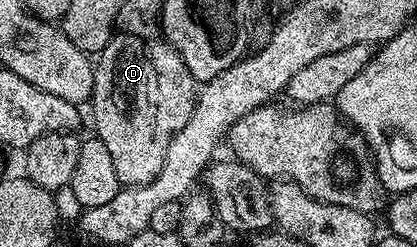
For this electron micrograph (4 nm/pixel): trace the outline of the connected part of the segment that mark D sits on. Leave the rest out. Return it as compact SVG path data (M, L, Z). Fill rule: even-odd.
M118 32L107 43L107 47L102 49L95 61L93 71L93 95L91 98L91 106L93 105L93 121L97 124L95 135L103 143L103 147L107 147L107 151L111 154L112 161L115 162L115 175L119 175L122 186L146 185L151 183L151 179L155 179L159 175L159 171L163 171L163 163L167 159L167 151L171 147L171 141L175 139L175 135L185 124L187 119L191 119L193 114L193 104L197 101L199 92L198 82L193 80L191 71L187 71L187 63L183 63L183 59L178 53L171 48L168 41L164 39L139 39L130 33Z

